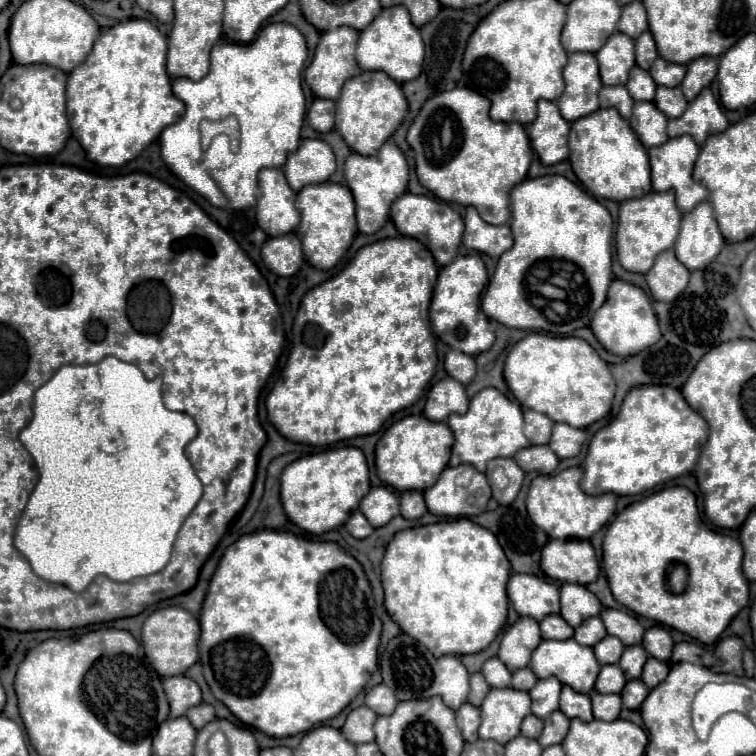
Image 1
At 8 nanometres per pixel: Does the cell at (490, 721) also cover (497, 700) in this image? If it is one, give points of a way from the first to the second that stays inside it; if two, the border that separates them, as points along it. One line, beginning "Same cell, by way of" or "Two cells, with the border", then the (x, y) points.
Same cell, by way of (492, 715)

